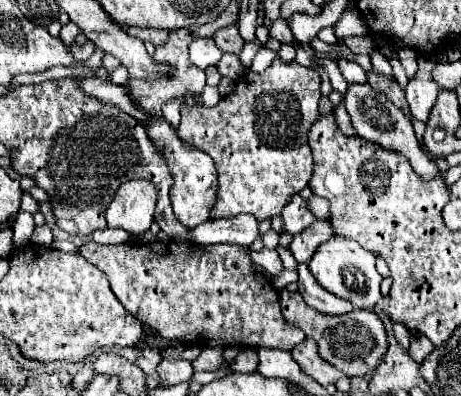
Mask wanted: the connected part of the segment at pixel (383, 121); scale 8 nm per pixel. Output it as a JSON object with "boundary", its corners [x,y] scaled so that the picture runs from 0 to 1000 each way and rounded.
{"boundary":[[[764,212],[764,217],[755,217],[755,232],[746,242],[746,258],[751,258],[751,278],[755,278],[755,288],[764,298],[764,313],[777,328],[777,343],[781,348],[820,364],[829,379],[872,389],[889,409],[894,429],[915,455],[924,455],[924,460],[937,455],[937,449],[946,449],[954,439],[954,424],[915,384],[915,374],[907,364],[907,348],[898,343],[898,323],[894,323],[889,303],[833,237],[816,232],[803,212]]]}

